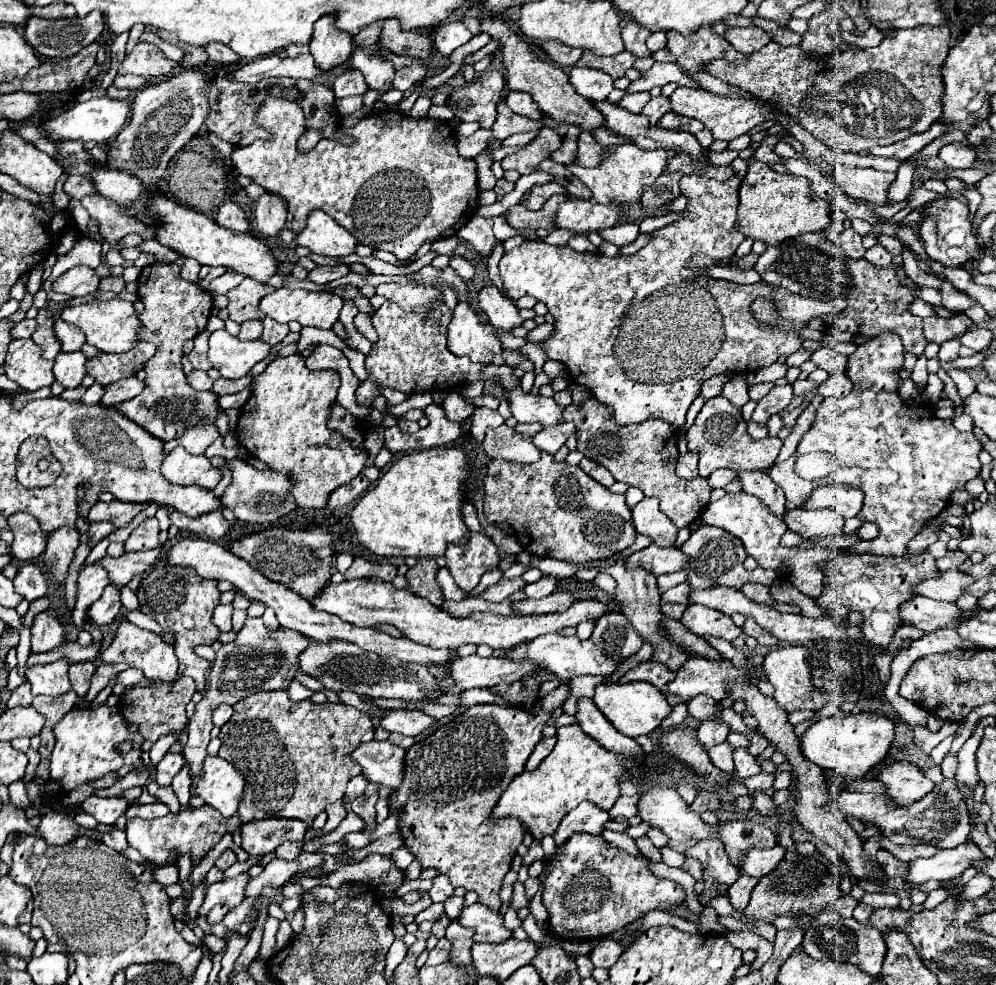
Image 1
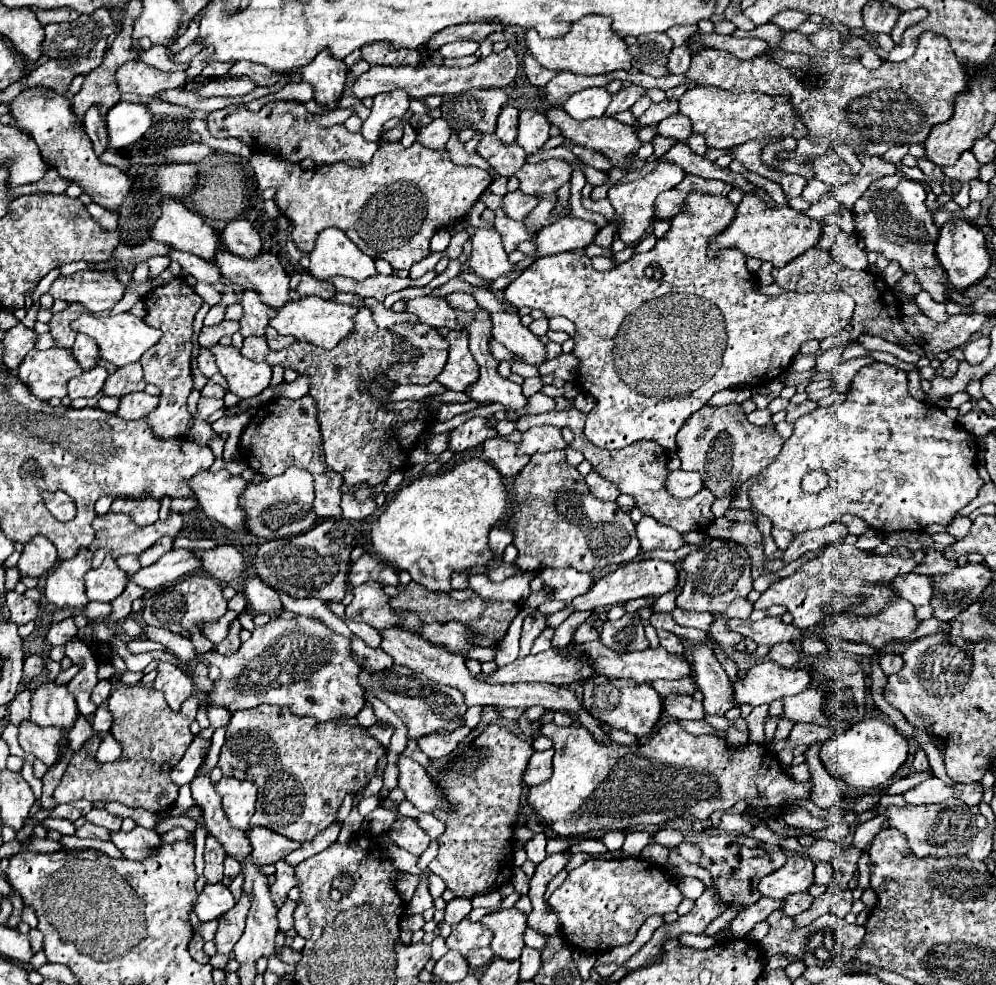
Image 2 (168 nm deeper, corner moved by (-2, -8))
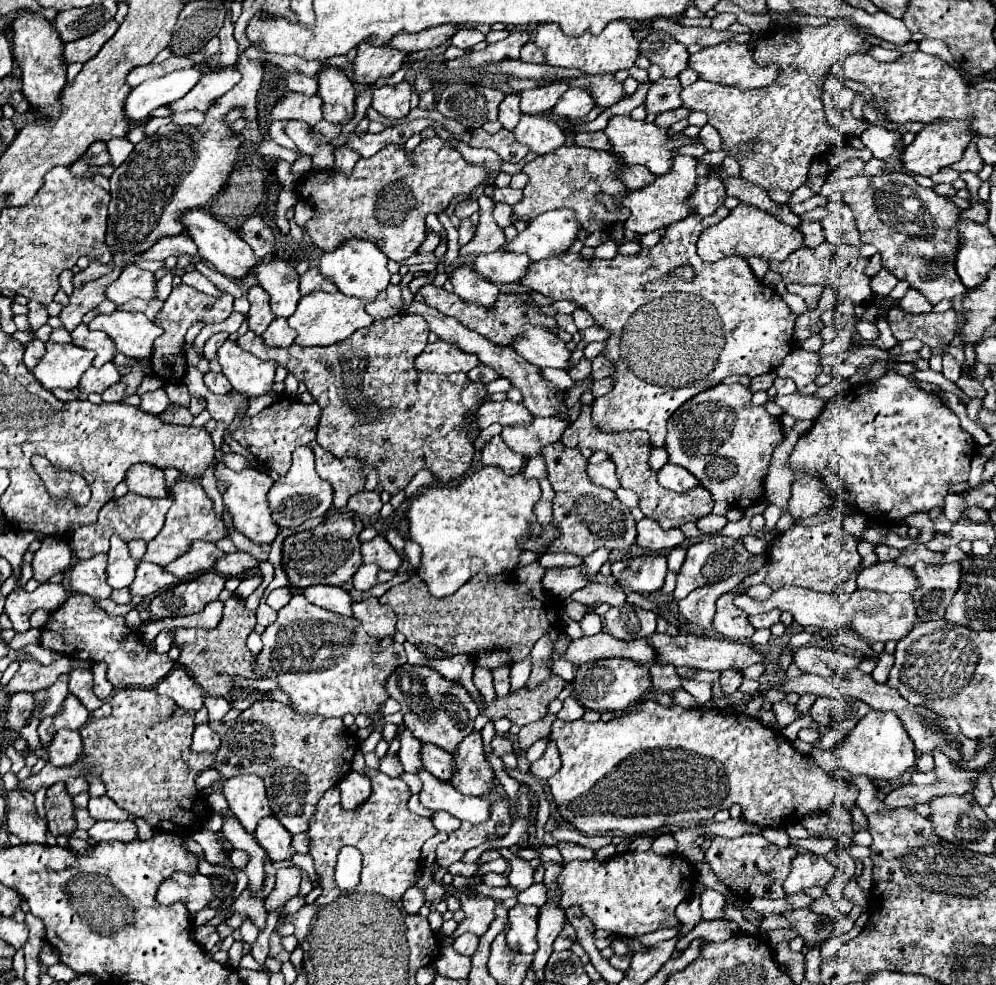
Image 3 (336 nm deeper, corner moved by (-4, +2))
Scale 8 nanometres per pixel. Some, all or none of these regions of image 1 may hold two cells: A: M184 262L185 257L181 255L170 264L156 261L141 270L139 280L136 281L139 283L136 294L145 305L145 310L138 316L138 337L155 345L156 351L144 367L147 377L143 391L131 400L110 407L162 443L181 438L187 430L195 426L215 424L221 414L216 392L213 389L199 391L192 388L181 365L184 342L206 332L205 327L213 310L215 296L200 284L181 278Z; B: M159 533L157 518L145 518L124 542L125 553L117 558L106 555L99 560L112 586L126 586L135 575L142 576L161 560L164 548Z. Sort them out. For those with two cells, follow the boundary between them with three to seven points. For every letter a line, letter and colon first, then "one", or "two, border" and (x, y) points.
A: one
B: two, border (160, 546), (146, 550), (125, 551)

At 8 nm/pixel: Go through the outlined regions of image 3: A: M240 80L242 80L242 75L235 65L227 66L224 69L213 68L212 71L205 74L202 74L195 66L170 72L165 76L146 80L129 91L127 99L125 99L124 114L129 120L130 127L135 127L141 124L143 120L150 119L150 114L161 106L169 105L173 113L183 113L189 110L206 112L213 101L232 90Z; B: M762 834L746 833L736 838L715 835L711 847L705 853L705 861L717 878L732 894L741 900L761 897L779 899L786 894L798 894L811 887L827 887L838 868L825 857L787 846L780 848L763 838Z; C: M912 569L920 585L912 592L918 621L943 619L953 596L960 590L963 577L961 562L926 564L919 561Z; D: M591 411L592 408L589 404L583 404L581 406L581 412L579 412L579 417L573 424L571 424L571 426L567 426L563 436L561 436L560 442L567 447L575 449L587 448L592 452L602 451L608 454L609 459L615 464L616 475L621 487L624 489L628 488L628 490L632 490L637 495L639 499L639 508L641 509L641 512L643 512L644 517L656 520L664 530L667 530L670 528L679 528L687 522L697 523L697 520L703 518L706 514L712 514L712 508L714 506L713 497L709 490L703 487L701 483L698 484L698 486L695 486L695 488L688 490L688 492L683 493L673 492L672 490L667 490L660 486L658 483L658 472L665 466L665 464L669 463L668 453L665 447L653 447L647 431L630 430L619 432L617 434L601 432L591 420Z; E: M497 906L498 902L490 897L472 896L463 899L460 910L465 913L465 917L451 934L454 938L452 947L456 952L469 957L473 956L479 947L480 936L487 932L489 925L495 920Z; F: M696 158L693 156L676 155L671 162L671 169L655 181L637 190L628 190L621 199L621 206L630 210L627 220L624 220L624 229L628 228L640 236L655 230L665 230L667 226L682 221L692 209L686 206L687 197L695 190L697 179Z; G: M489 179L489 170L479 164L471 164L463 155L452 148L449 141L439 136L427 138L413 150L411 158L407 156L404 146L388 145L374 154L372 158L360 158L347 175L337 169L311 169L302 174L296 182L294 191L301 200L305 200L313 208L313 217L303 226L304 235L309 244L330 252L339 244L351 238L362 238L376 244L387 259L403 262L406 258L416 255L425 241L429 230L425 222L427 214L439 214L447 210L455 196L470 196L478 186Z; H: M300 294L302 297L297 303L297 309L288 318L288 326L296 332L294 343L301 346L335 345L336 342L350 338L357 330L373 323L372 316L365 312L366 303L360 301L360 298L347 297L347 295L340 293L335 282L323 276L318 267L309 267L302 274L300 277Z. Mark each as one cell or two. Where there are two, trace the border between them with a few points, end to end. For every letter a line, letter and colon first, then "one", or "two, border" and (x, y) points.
A: two, border (202, 74), (196, 81), (196, 84), (185, 95), (175, 99), (169, 105)
B: two, border (799, 850), (790, 861), (788, 873), (781, 885), (786, 893)
C: one
D: two, border (654, 448), (650, 451), (648, 463), (657, 473)
E: two, border (479, 937), (475, 933), (465, 932), (454, 939)
F: one
G: one
H: two, border (338, 291), (319, 289), (302, 296)

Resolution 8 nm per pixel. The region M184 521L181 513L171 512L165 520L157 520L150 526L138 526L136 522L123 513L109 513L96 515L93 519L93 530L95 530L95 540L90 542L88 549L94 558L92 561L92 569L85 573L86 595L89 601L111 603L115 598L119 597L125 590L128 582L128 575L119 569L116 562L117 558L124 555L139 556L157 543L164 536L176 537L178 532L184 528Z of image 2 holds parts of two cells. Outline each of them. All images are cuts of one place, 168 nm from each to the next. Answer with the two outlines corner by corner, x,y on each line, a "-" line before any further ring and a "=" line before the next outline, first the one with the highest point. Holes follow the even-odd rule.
110,511
109,513
96,515
93,519
93,530
95,530
95,540
90,542
88,549
94,558
92,561
92,567
98,567
103,563
103,559
107,555
111,555
113,558
120,558
124,555
134,555
139,556
157,543
158,540
164,538
164,536
176,537
178,532
184,528
184,521
182,519
181,513
171,512
165,520
157,520
157,522
151,524
150,526
138,526
136,522
123,513
115,513
=
107,555
100,566
85,573
84,580
89,601
111,603
125,590
128,575
119,569
116,558

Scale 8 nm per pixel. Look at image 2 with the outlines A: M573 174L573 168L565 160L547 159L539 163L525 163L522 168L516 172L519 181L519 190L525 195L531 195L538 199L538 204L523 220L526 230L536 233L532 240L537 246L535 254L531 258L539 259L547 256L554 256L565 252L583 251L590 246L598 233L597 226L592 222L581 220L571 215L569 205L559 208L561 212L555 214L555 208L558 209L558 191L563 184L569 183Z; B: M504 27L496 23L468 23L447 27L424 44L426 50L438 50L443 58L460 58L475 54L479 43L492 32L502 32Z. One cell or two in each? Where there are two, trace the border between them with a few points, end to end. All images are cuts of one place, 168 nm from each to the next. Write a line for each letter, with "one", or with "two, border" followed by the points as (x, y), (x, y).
A: two, border (570, 215), (559, 217), (554, 222), (545, 225), (535, 232)
B: two, border (478, 43), (473, 40), (455, 40), (445, 43), (438, 51)

